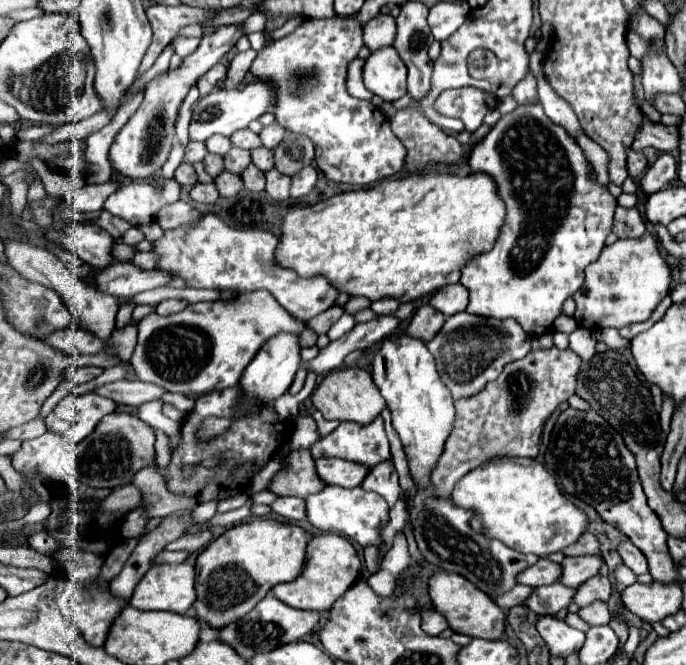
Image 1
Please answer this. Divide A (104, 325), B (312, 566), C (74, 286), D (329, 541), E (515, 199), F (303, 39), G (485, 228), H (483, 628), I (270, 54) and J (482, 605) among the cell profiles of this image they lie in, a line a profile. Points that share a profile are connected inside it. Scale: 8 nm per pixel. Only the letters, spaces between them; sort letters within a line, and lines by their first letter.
A C
B D
E
F I
G
H J

